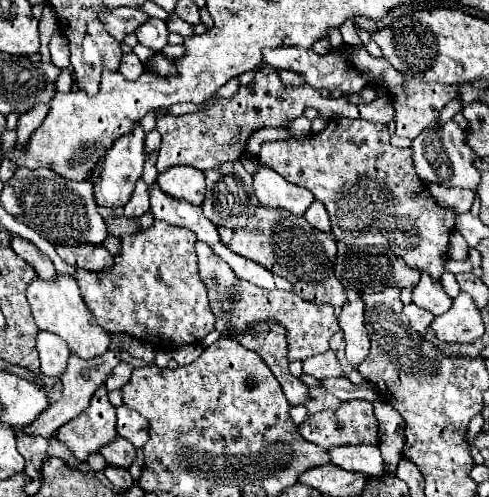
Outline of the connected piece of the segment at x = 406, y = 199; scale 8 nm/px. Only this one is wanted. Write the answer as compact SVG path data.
M334 117L318 135L264 143L258 153L258 159L260 163L280 173L286 181L310 189L314 197L326 205L332 221L332 237L336 241L346 241L350 249L376 245L390 247L404 261L414 261L414 269L426 271L434 279L442 277L444 265L448 261L446 253L450 235L454 231L456 213L446 207L440 207L438 201L430 195L428 185L420 181L412 167L412 151L396 149L390 145L390 133L386 125L362 119L350 121L344 117Z

